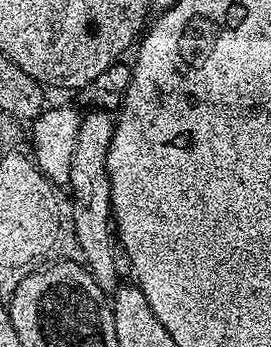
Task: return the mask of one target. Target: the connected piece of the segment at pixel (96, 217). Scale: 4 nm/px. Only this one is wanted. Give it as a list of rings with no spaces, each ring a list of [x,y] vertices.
[[[93,108],[80,118],[80,130],[74,147],[74,163],[70,163],[70,179],[67,188],[72,189],[72,233],[80,248],[83,264],[91,273],[94,283],[106,294],[113,294],[122,277],[116,274],[118,238],[112,219],[112,196],[106,167],[106,155],[110,147],[114,117],[111,112]]]

